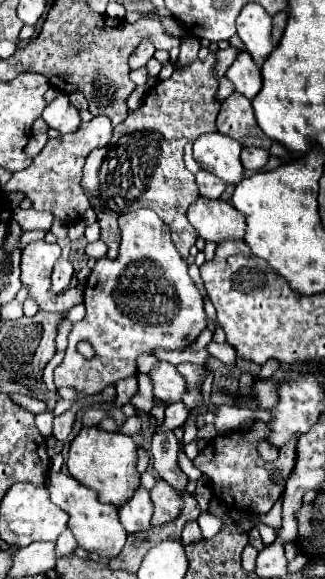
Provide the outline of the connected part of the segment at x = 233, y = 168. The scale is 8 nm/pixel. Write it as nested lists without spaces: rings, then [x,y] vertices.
[[[218,131],[204,133],[194,141],[194,159],[200,163],[200,167],[216,173],[226,183],[236,185],[242,181],[240,149],[242,145],[232,137]]]

